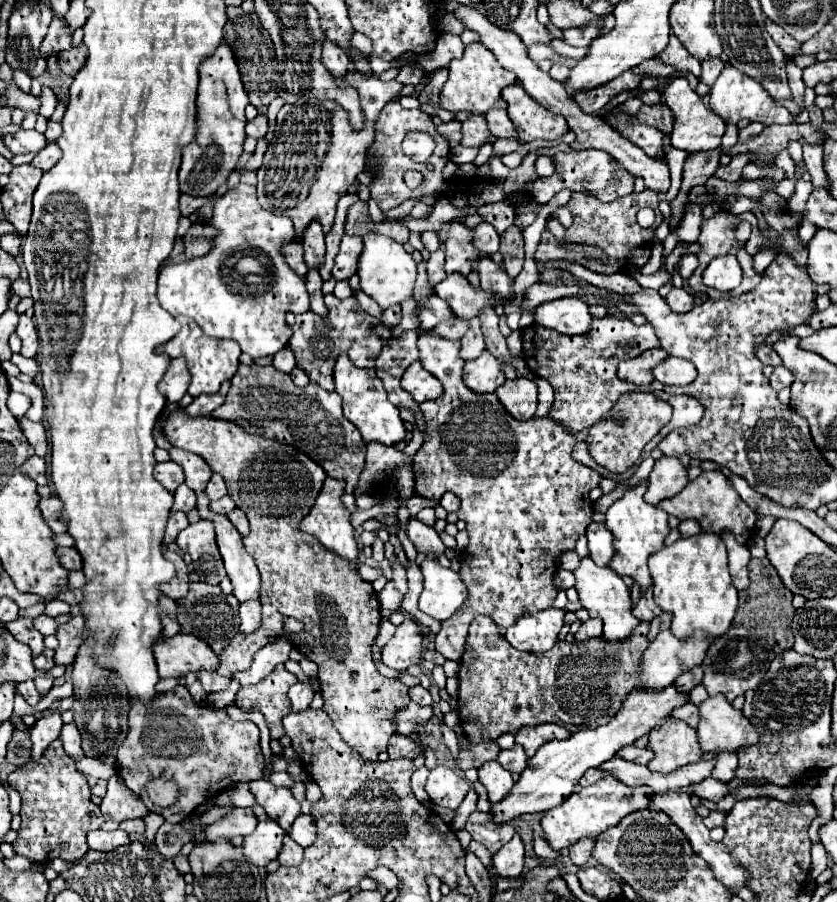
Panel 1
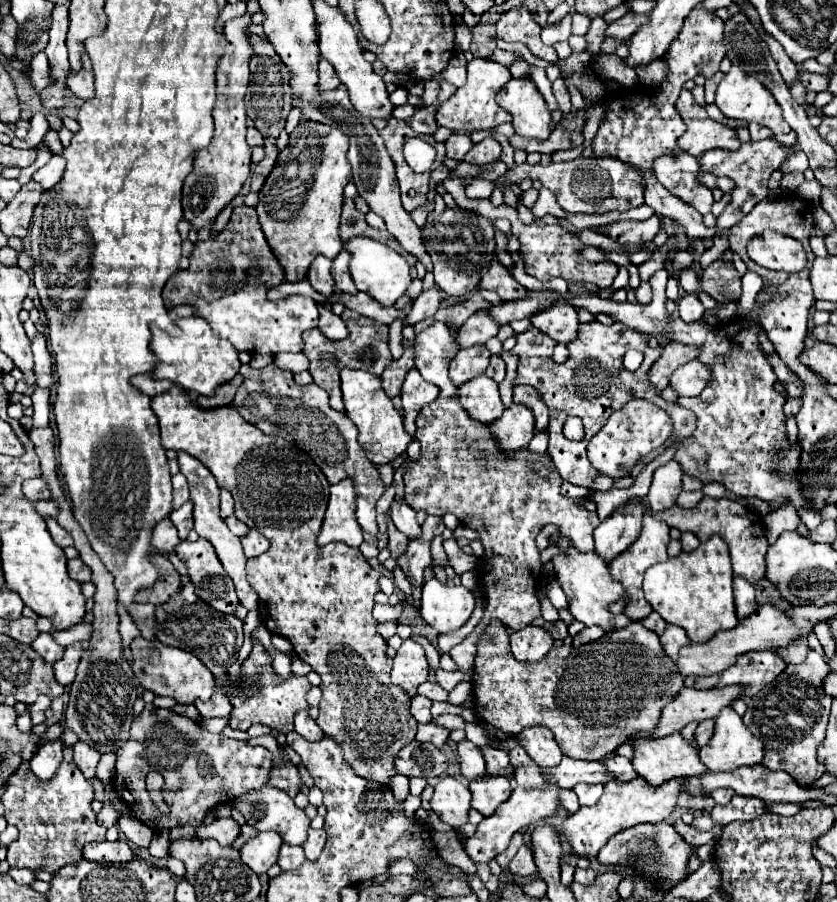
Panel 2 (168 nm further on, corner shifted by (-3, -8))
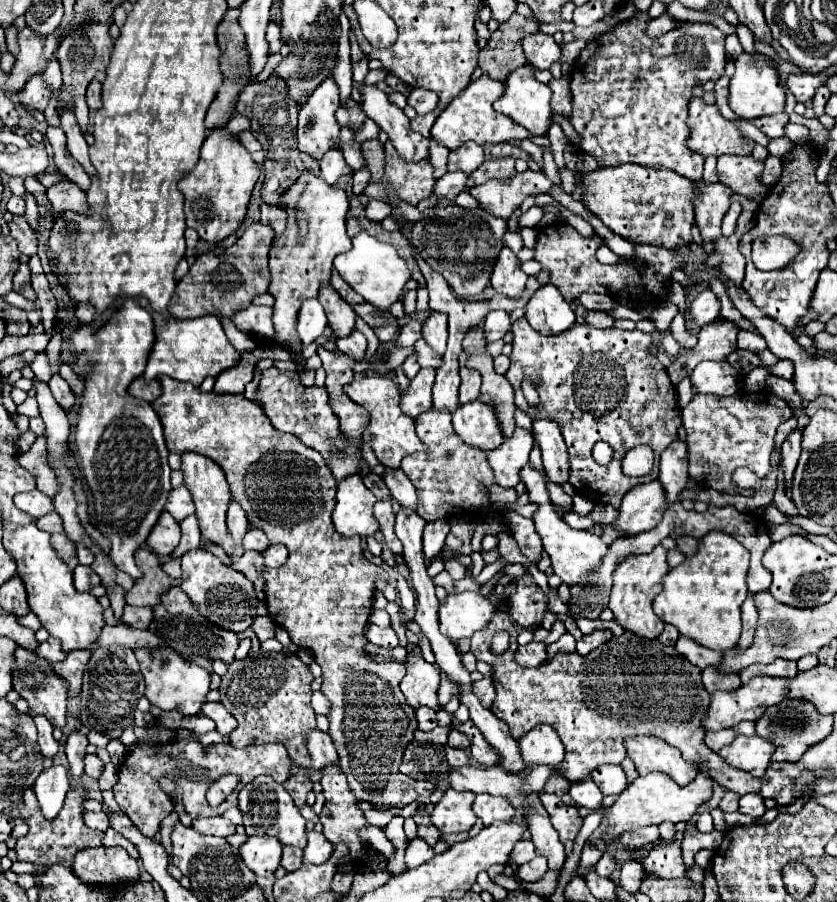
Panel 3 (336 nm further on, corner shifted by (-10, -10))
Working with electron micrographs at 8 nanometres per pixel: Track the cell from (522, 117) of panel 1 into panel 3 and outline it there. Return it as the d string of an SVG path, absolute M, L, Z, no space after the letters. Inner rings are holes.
M526 63L512 71L504 87L504 95L494 103L494 109L526 127L532 135L546 135L552 117L552 93L548 85L536 81L532 65Z

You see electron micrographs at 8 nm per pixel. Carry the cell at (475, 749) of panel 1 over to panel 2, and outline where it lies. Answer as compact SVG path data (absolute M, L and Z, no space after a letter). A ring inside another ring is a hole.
M461 741L457 743L457 755L459 755L459 767L461 767L461 775L467 781L475 781L475 779L483 779L485 777L485 759L483 753L477 745L473 745L471 741Z

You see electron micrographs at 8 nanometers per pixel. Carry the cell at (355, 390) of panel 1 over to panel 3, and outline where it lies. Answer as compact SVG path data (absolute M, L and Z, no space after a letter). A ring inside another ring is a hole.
M362 377L358 381L352 381L350 385L346 385L346 395L366 407L370 411L370 425L368 431L364 431L364 441L368 441L378 457L378 461L386 467L400 467L400 461L406 455L424 451L424 443L418 439L416 431L414 431L414 419L410 419L408 415L404 415L400 411L400 391L394 385L394 381L390 377Z

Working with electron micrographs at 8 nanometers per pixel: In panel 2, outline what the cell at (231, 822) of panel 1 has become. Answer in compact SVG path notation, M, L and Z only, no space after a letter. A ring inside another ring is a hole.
M231 817L215 819L207 827L197 827L197 839L215 839L225 847L233 845L233 841L239 837L239 833L241 833L241 825Z

